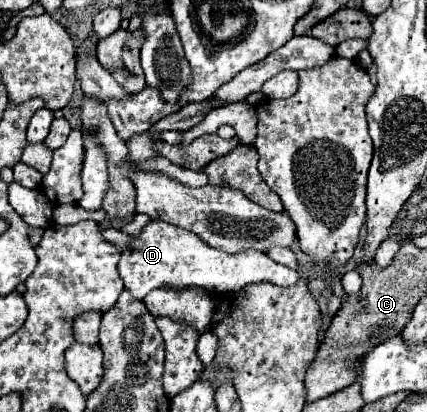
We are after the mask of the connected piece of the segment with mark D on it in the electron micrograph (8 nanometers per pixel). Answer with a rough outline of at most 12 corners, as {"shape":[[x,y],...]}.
{"shape":[[150,221],[140,237],[102,229],[120,247],[134,299],[162,285],[240,291],[294,287],[260,251],[226,255],[198,235]]}

